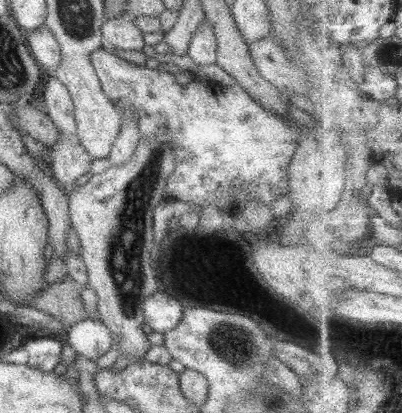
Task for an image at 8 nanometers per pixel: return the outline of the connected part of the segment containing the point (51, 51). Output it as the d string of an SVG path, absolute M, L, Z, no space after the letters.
M46 24L27 33L27 44L32 56L46 68L58 66L62 60L61 48Z

